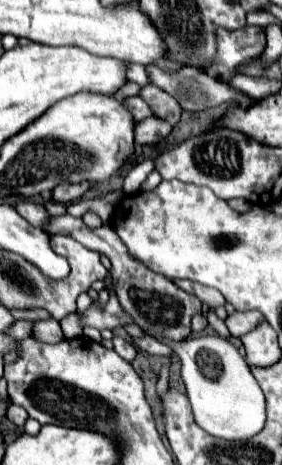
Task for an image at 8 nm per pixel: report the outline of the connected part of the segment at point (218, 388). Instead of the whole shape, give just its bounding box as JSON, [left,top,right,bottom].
[159,336,266,440]

